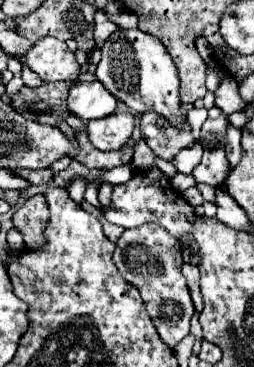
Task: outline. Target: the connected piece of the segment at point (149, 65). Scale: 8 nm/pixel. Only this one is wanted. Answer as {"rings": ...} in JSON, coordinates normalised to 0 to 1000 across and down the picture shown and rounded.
{"rings":[[[457,79],[449,95],[402,128],[402,166],[378,188],[386,221],[528,308],[614,302],[661,324],[693,351],[724,346],[732,308],[709,292],[709,210],[654,128],[551,79]]]}

